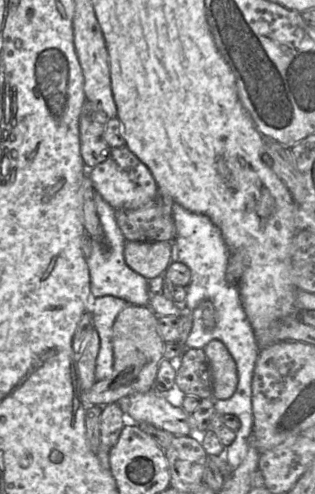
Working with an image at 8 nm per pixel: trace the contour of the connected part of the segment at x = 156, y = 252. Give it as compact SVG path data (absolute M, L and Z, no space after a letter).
M127 241L124 248L126 264L148 280L165 273L172 262L171 254L169 241Z

